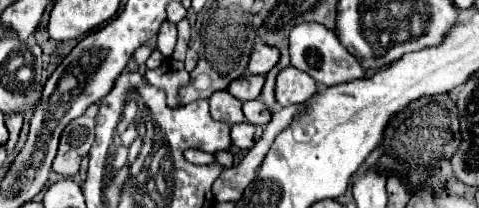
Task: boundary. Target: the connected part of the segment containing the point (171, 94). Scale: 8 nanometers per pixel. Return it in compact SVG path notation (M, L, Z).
M165 58L157 70L147 70L145 78L151 86L165 90L167 106L181 106L179 90L191 82L191 76L183 68L183 62L177 62L173 58Z

